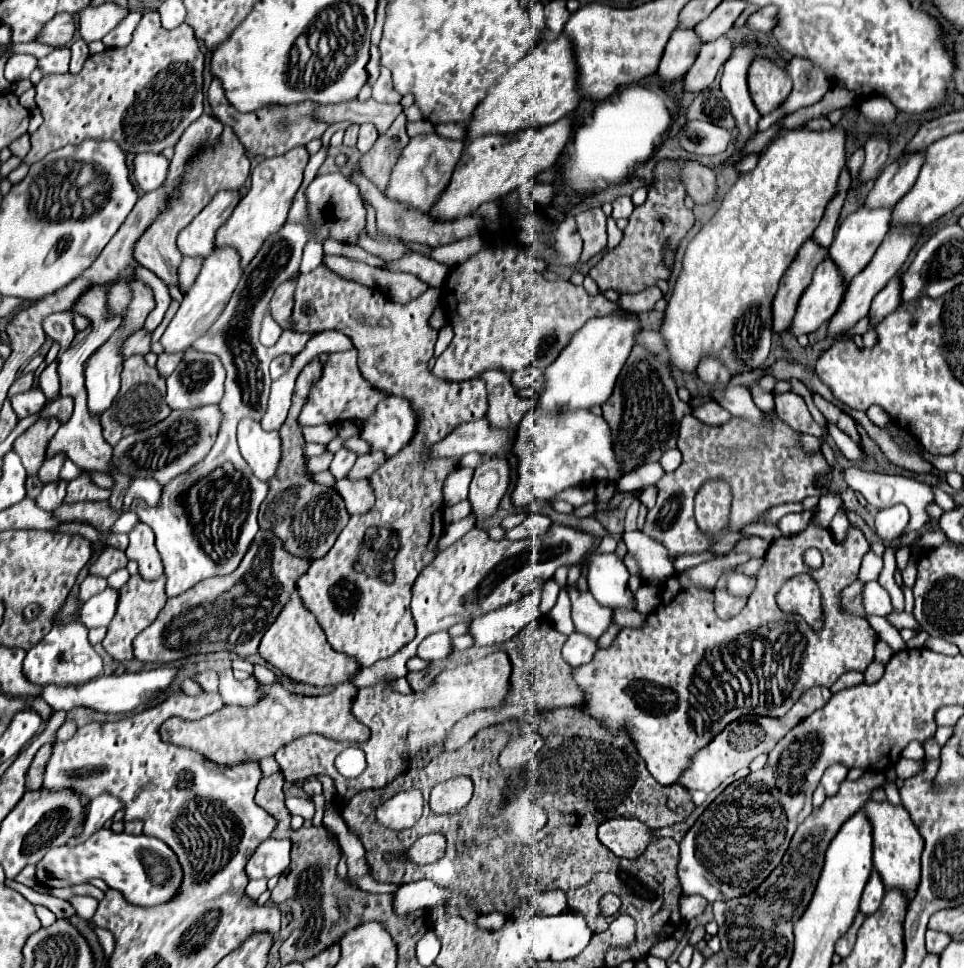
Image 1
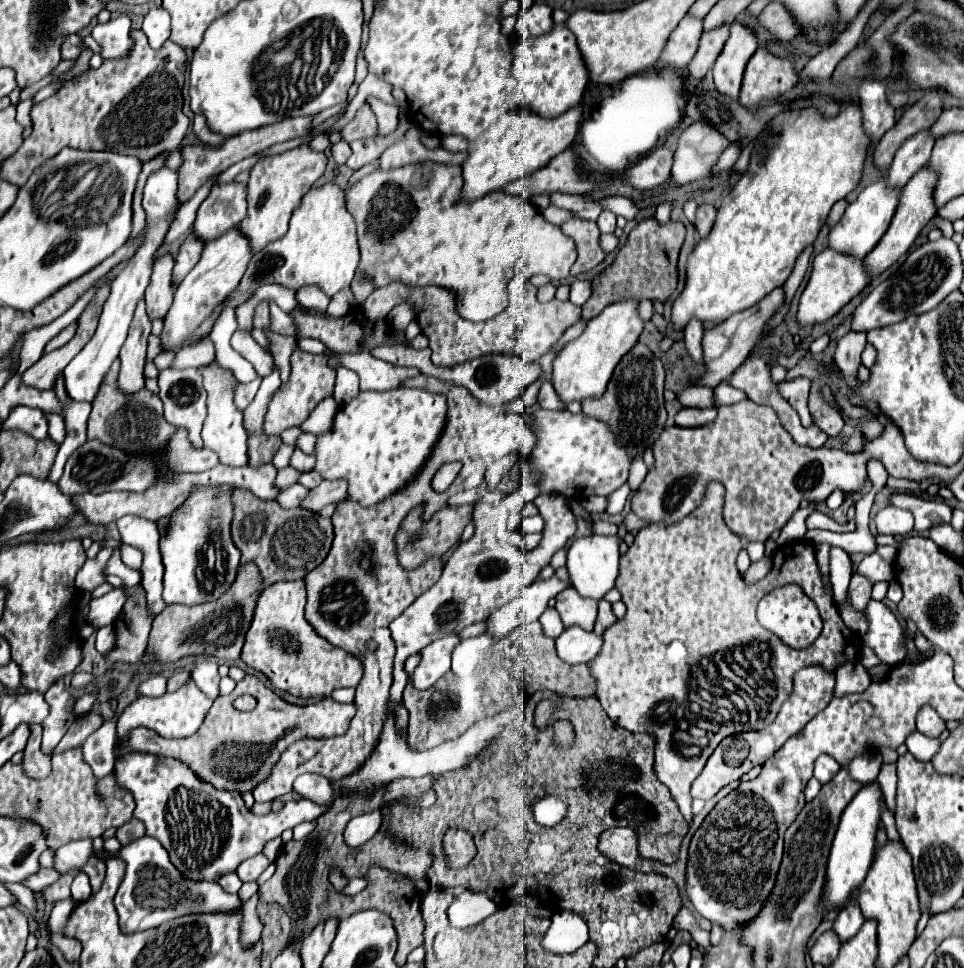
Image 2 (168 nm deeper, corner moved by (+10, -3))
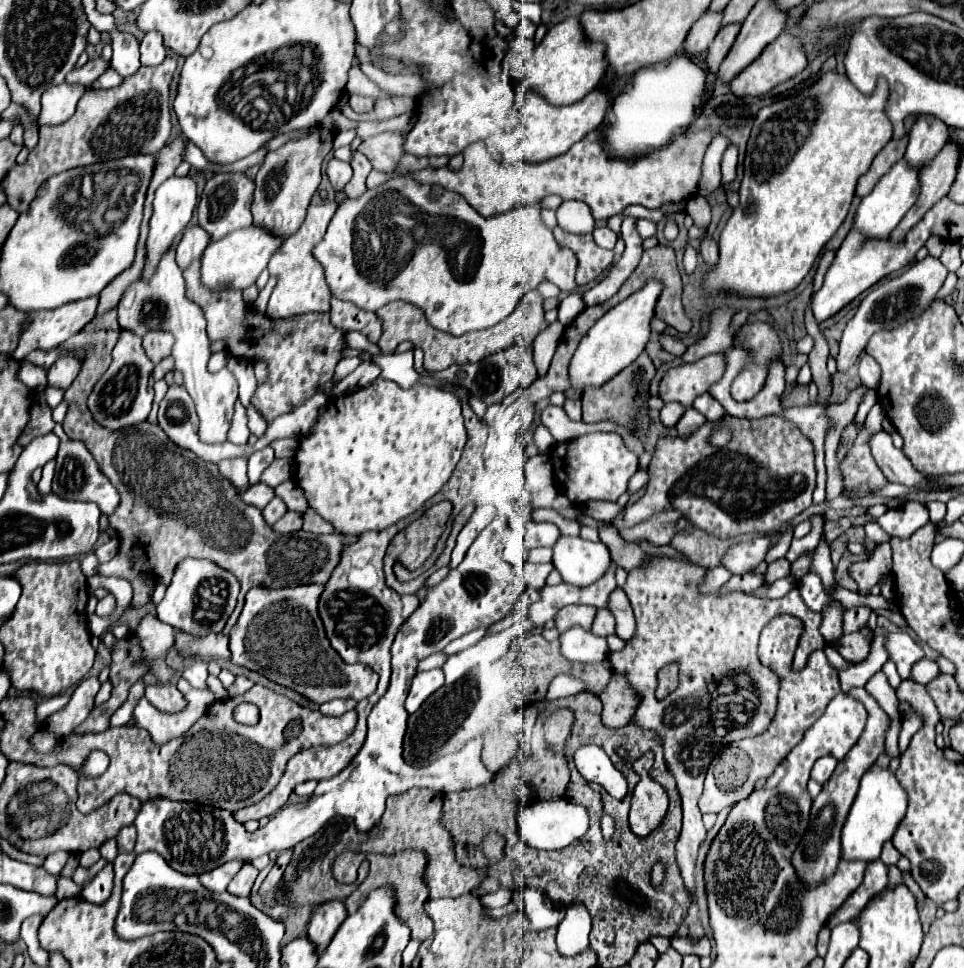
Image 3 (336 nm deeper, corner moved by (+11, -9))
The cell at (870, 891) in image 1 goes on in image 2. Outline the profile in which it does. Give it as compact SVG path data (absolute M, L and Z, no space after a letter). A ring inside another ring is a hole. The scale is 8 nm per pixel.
M849 900L845 904L845 908L839 912L837 920L833 922L833 930L841 936L841 942L849 940L851 936L855 936L859 932L859 928L863 926L865 918L861 914L861 908L855 900Z

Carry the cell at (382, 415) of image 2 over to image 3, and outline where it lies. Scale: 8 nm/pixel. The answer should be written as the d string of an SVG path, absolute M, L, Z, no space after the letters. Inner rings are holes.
M376 378L374 382L370 382L368 386L356 390L352 394L346 394L346 396L336 398L336 400L334 398L328 400L326 410L322 412L318 422L310 428L308 436L304 436L298 444L298 448L296 448L296 454L294 454L294 464L296 464L294 482L304 490L308 506L314 508L326 522L330 522L338 534L360 536L360 534L370 532L370 530L384 530L384 528L396 524L398 520L414 514L416 510L420 510L424 506L424 502L430 500L436 492L440 492L442 486L450 480L450 476L452 476L452 472L454 472L454 468L456 468L456 464L462 456L464 444L466 444L466 428L464 428L464 420L462 420L462 402L454 392L434 388L434 386L424 386L424 384L414 384L412 388L404 390L396 382Z

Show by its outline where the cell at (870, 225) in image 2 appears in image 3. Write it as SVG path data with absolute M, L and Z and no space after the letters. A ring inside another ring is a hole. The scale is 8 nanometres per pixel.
M898 160L890 168L890 172L878 180L874 190L862 198L856 218L854 218L854 228L860 230L868 238L886 238L900 224L904 214L912 208L918 194L920 194L918 172L906 160Z

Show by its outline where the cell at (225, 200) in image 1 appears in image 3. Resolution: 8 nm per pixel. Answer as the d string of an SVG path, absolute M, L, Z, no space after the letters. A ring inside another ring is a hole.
M224 172L224 174L214 174L200 196L198 204L198 224L212 236L212 240L220 240L226 234L248 228L252 224L252 214L250 214L250 204L254 196L254 182L246 178L242 172Z

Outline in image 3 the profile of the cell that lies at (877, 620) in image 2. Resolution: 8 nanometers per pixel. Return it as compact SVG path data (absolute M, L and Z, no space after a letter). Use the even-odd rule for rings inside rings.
M894 632L886 636L886 648L890 652L890 660L896 662L898 674L902 680L910 678L912 666L924 658L922 648L904 632Z

